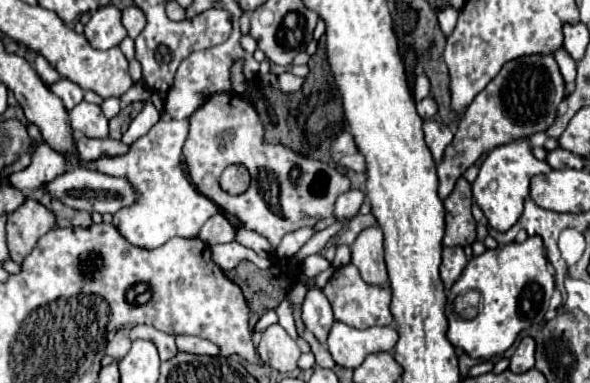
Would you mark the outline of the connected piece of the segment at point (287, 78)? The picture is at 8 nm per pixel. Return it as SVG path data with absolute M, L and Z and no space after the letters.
M286 71L286 73L280 73L280 75L278 75L276 87L278 87L280 91L284 91L284 93L294 93L294 91L298 91L298 89L302 87L302 83L304 83L302 77L296 77L296 75L292 75L290 71Z

